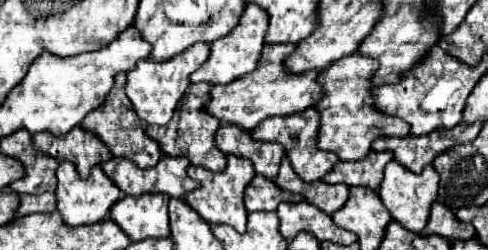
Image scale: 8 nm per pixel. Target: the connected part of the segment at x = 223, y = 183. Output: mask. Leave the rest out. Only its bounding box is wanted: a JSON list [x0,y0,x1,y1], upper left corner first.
[184,156,256,234]

